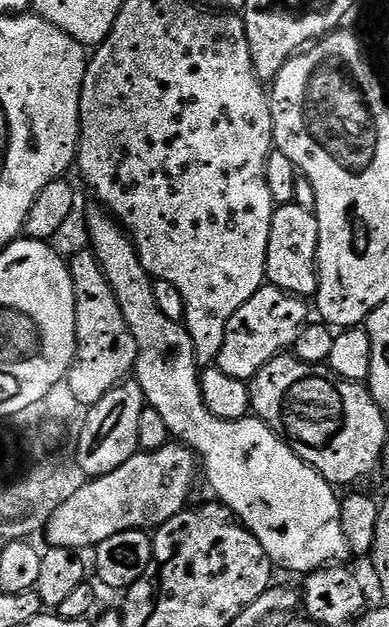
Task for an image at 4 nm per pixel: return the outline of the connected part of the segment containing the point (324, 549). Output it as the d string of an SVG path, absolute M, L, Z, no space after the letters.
M96 208L88 214L88 242L91 252L98 260L102 272L106 272L106 280L110 280L110 288L114 288L114 296L118 300L118 308L122 308L122 316L126 316L126 324L134 336L136 345L136 368L134 381L142 388L145 403L162 416L169 435L177 443L183 444L198 455L202 463L202 474L208 477L217 499L227 506L237 518L243 522L247 530L251 530L255 538L262 544L266 556L277 567L293 570L299 576L307 576L329 564L344 564L349 560L350 543L344 525L340 519L340 503L337 491L306 460L298 457L288 443L274 433L261 418L249 416L238 420L222 420L214 416L206 408L204 393L200 387L202 367L196 361L194 340L190 340L190 332L183 322L170 320L162 308L158 308L158 300L154 296L154 279L146 272L142 260L136 251L136 243L131 234L120 225L107 209Z

